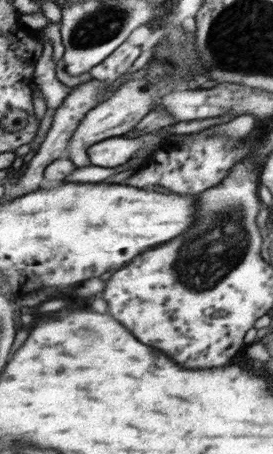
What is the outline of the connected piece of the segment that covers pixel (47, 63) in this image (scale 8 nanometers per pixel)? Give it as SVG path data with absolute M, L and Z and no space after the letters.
M42 36L45 46L45 52L39 59L36 68L35 83L41 90L47 107L51 110L57 110L63 101L69 96L69 93L73 91L73 88L65 86L63 82L57 79L55 74L55 68L57 68L57 61L55 62L55 50L53 50L53 44L45 36Z

